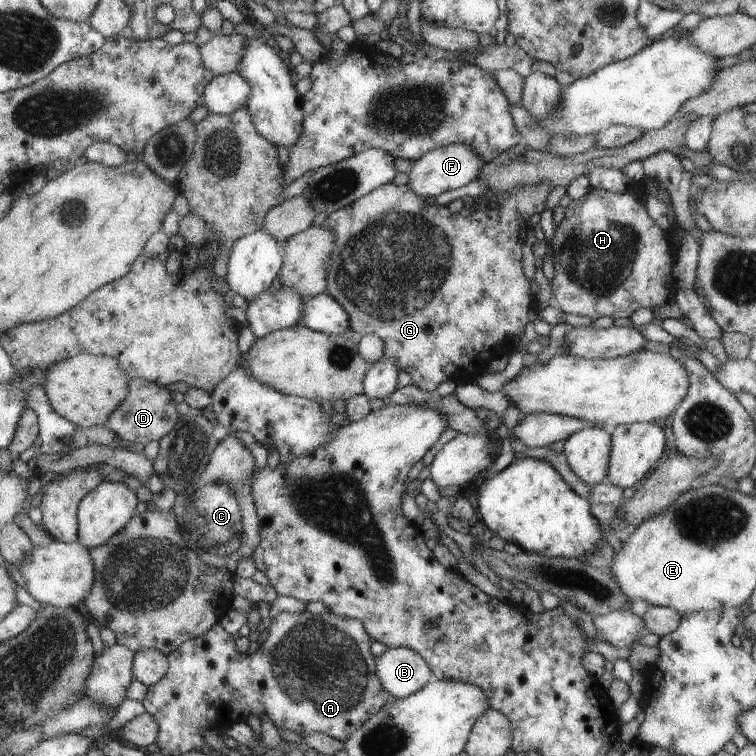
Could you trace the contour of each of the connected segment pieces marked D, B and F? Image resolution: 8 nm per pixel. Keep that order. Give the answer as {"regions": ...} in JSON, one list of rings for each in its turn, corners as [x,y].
{"regions":[[[[132,377],[128,380],[127,390],[125,399],[111,413],[103,426],[111,429],[121,440],[133,445],[136,443],[146,445],[168,435],[177,423],[177,412],[175,412],[175,402],[165,392],[165,387]]],[[[403,646],[389,648],[377,658],[376,674],[381,687],[395,699],[413,695],[432,679],[424,658]]],[[[463,144],[446,145],[428,151],[417,161],[413,161],[407,172],[406,186],[419,197],[436,198],[441,193],[462,187],[473,181],[482,168],[483,162]]]]}

